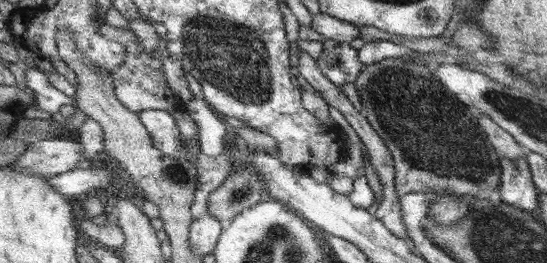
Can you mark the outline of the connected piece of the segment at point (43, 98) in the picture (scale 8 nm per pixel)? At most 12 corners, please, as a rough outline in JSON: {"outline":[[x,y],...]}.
{"outline":[[36,67],[24,72],[25,85],[37,105],[52,116],[62,105],[72,105]]}

